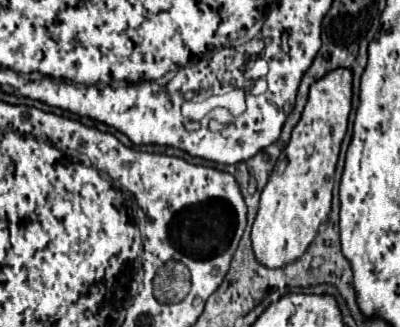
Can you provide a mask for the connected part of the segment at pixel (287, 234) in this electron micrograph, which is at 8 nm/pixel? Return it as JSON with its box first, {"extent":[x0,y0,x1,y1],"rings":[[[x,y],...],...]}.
{"extent":[252,68,350,268],"rings":[[[338,68],[310,86],[302,120],[296,124],[292,138],[260,196],[258,216],[252,226],[252,250],[262,266],[280,268],[296,262],[316,238],[320,224],[328,220],[332,200],[332,182],[328,178],[336,168],[340,144],[348,128],[350,108],[350,70]]]}

